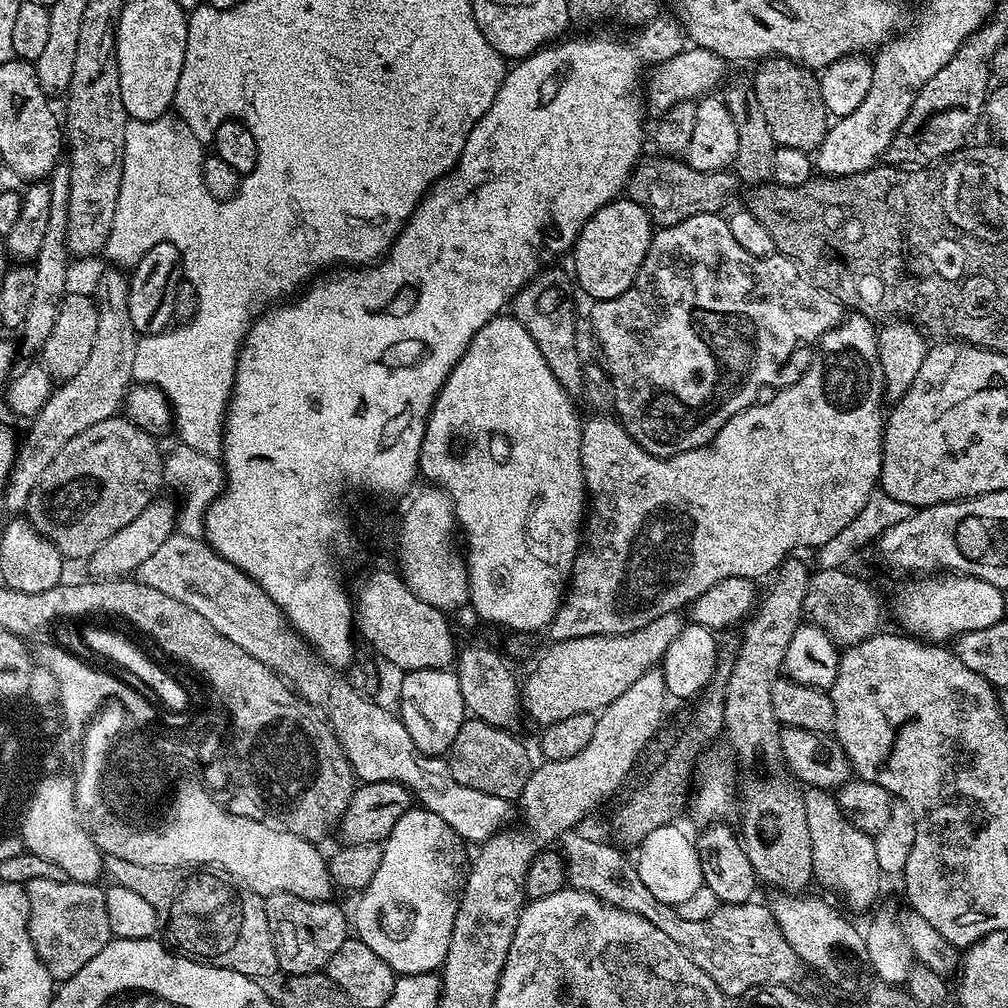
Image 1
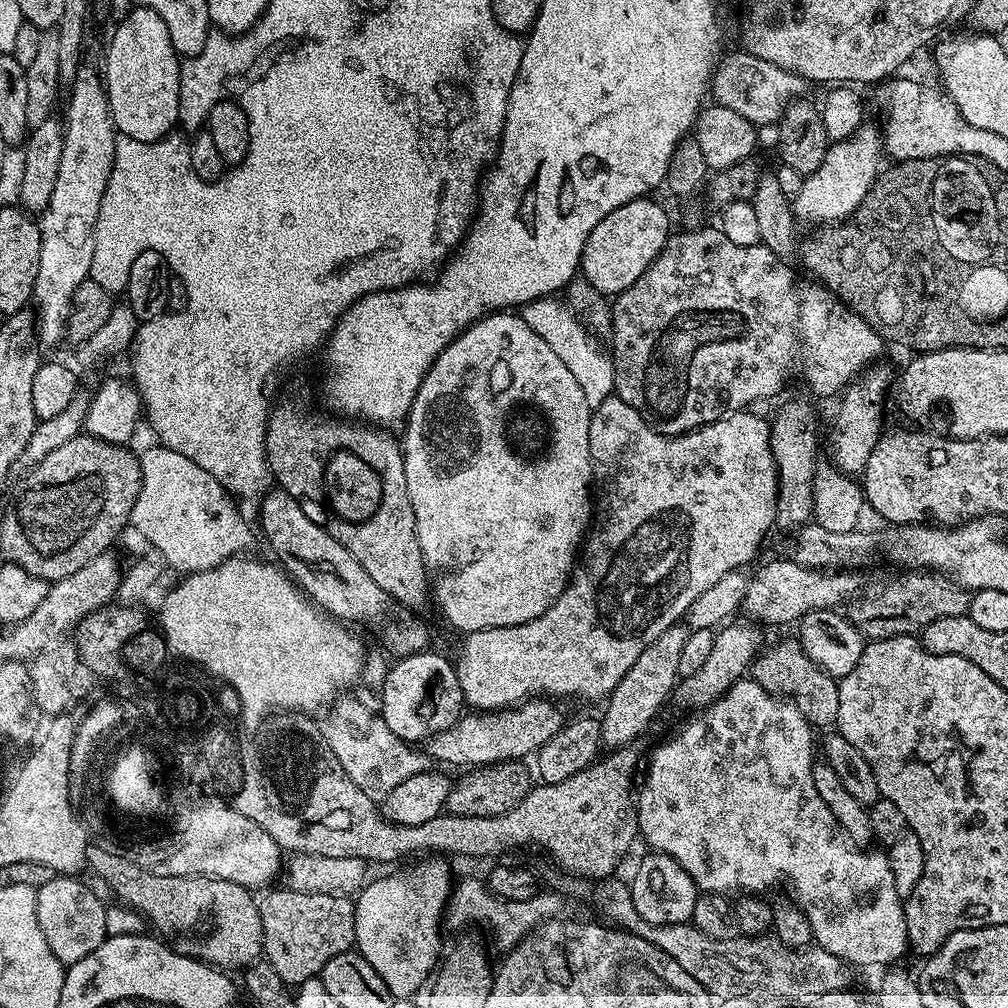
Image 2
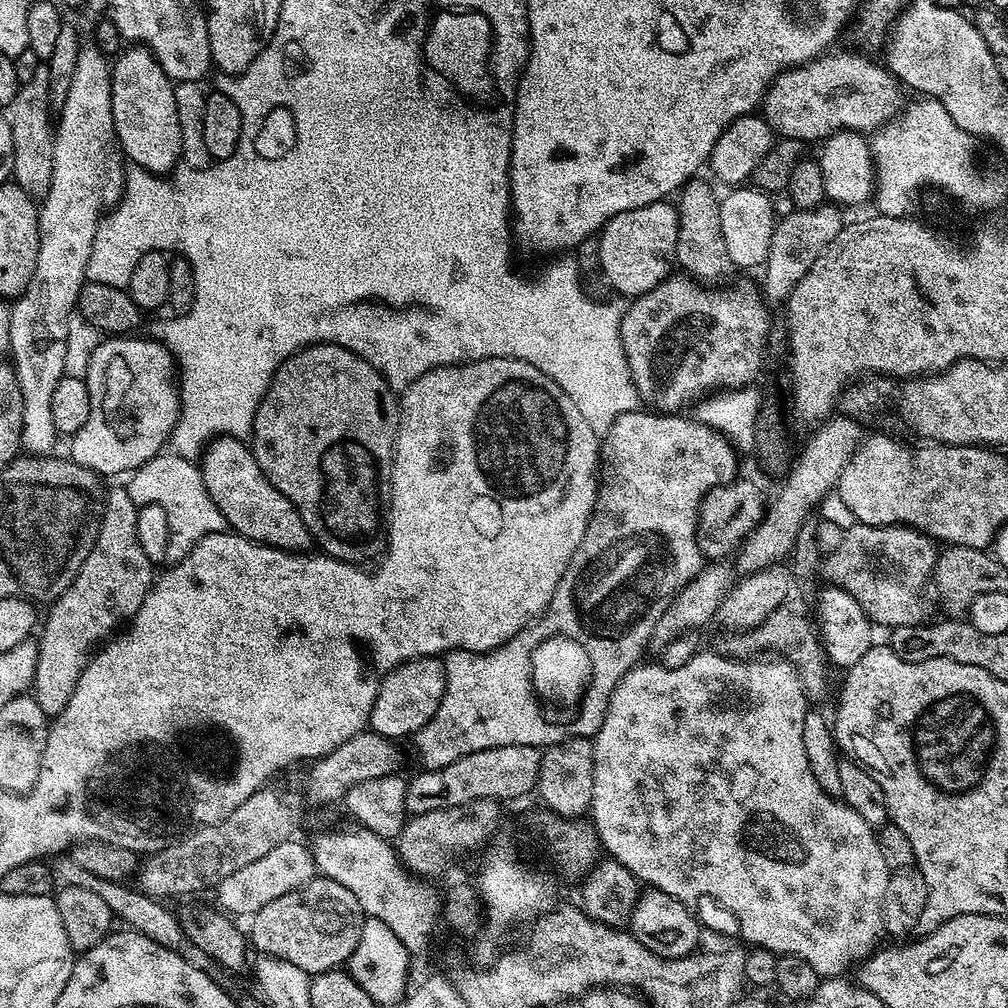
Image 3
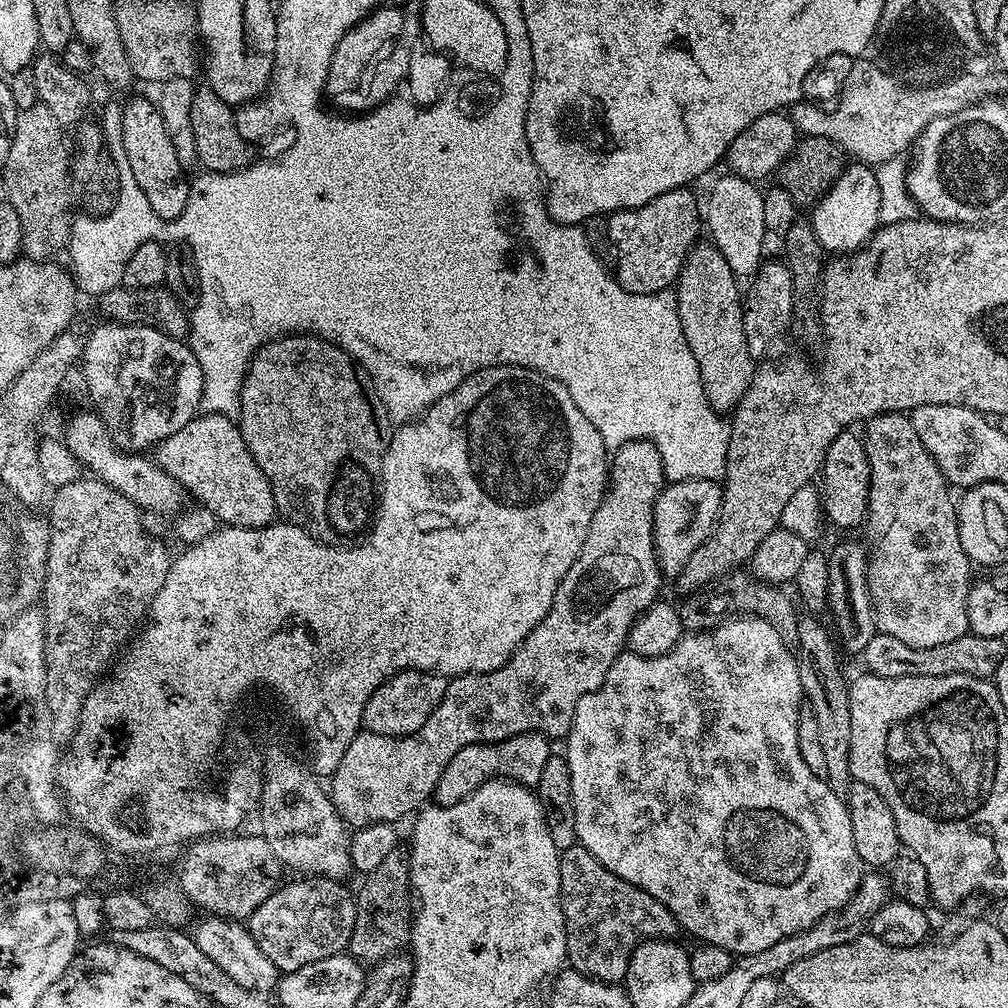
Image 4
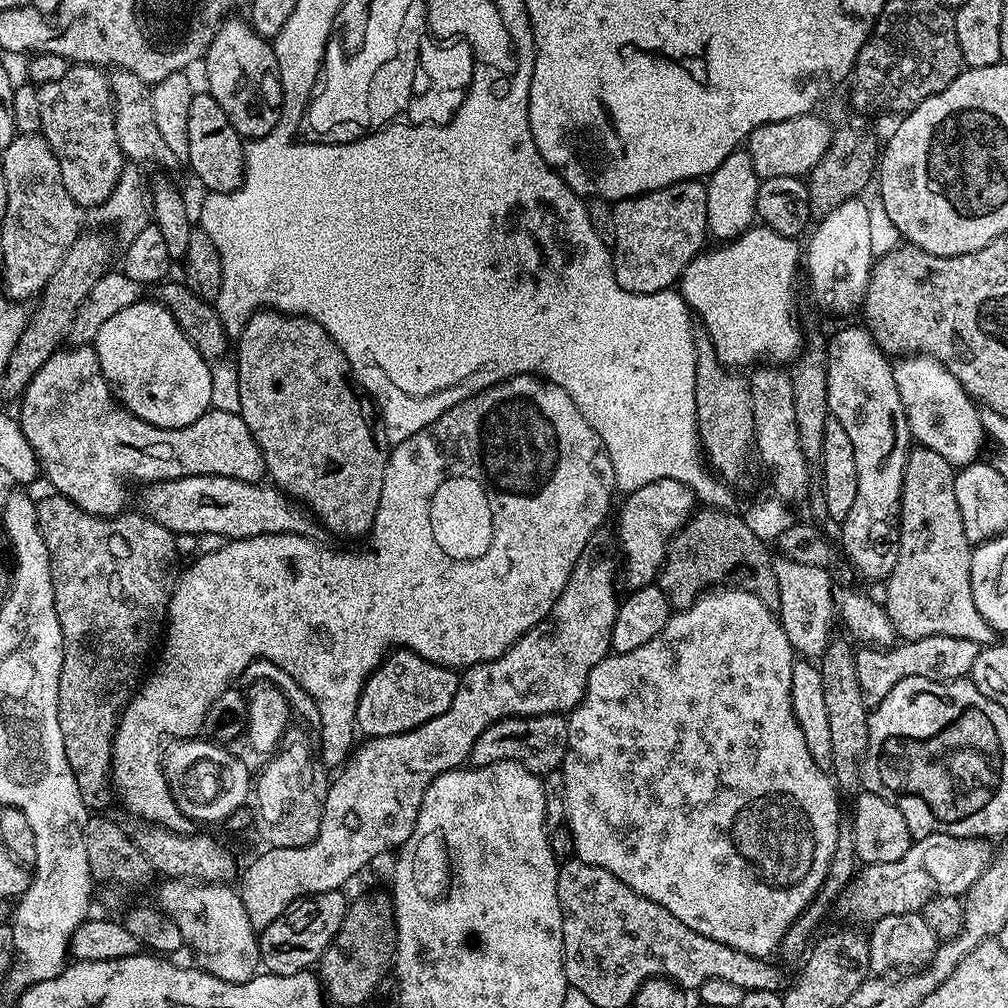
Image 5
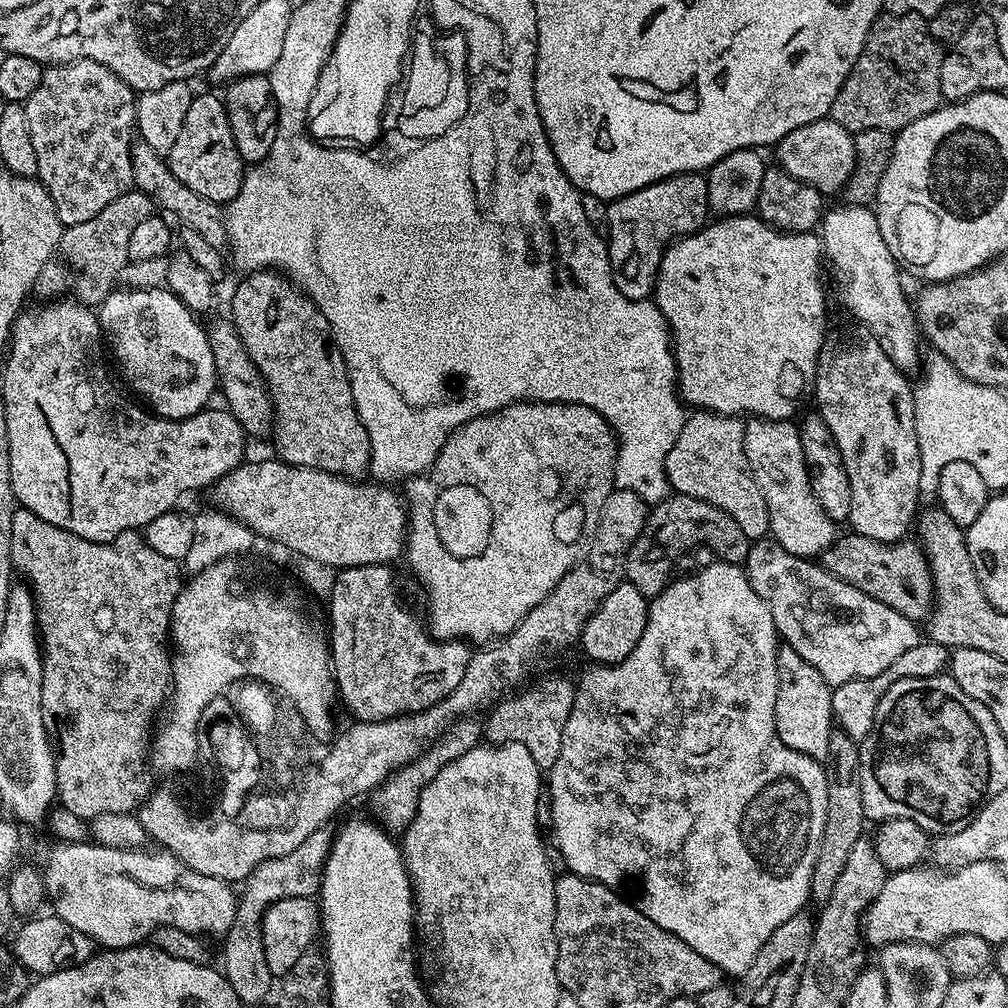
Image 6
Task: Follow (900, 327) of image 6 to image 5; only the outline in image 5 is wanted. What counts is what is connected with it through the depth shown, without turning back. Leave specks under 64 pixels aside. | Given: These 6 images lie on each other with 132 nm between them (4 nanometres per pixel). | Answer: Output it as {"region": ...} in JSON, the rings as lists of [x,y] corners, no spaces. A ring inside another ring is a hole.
{"region":[[[904,354],[897,360],[900,361],[892,364],[892,373],[913,441],[934,450],[934,454],[942,454],[942,458],[954,466],[977,463],[981,459],[980,451],[986,445],[984,421],[977,401],[968,395],[958,378],[932,356]]]}

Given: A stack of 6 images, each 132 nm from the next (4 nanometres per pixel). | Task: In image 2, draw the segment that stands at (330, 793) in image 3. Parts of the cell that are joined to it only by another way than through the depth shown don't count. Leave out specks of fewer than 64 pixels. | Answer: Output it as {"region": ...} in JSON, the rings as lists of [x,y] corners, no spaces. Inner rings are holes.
{"region":[[[533,698],[516,705],[515,708],[505,708],[499,712],[461,715],[460,719],[454,722],[454,726],[450,726],[445,732],[434,734],[431,740],[427,741],[427,755],[433,761],[441,760],[444,764],[457,764],[460,770],[471,770],[486,764],[502,764],[506,760],[523,761],[524,756],[531,757],[539,752],[542,745],[550,742],[550,738],[554,738],[554,734],[558,734],[558,730],[564,727],[566,716],[563,716],[552,704],[555,703],[548,698]]]}

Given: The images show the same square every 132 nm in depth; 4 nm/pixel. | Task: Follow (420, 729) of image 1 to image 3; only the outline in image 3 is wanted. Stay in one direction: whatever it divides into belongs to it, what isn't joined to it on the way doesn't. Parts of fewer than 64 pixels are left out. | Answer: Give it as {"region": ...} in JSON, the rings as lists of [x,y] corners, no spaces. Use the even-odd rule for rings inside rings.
{"region":[[[423,656],[420,660],[408,660],[398,665],[384,677],[374,698],[368,719],[371,731],[389,738],[411,737],[419,728],[426,726],[430,718],[434,718],[434,710],[438,710],[442,702],[445,686],[443,659]]]}

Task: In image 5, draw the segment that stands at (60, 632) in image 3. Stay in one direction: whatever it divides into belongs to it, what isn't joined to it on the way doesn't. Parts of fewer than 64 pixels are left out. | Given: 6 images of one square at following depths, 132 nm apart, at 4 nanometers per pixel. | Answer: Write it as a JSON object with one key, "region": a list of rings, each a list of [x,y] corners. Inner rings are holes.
{"region":[[[51,494],[36,505],[38,526],[44,535],[46,550],[50,554],[50,570],[54,582],[54,610],[58,610],[58,626],[62,626],[62,642],[64,643],[64,657],[62,658],[62,674],[58,682],[58,722],[62,726],[62,746],[66,746],[66,762],[70,762],[70,770],[74,770],[74,779],[78,782],[78,790],[82,794],[82,802],[89,810],[104,810],[111,800],[114,792],[110,787],[112,774],[112,740],[116,737],[116,726],[120,723],[120,713],[128,705],[138,685],[141,683],[140,671],[152,652],[152,647],[157,647],[168,618],[168,603],[172,592],[176,589],[178,567],[176,568],[176,543],[177,537],[166,526],[158,526],[149,516],[139,511],[125,510],[119,516],[92,516],[84,512],[74,502],[65,496]]]}

